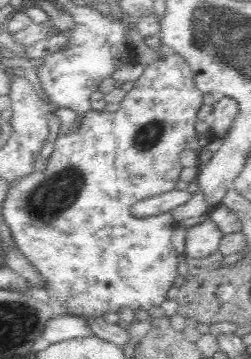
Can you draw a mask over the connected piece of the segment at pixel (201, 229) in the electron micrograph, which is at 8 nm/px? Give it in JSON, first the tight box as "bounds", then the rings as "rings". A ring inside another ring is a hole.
{"bounds":[184,218,223,261],"rings":[[[208,218],[188,229],[184,255],[196,258],[198,261],[210,256],[218,252],[222,237],[223,234],[218,224]]]}

